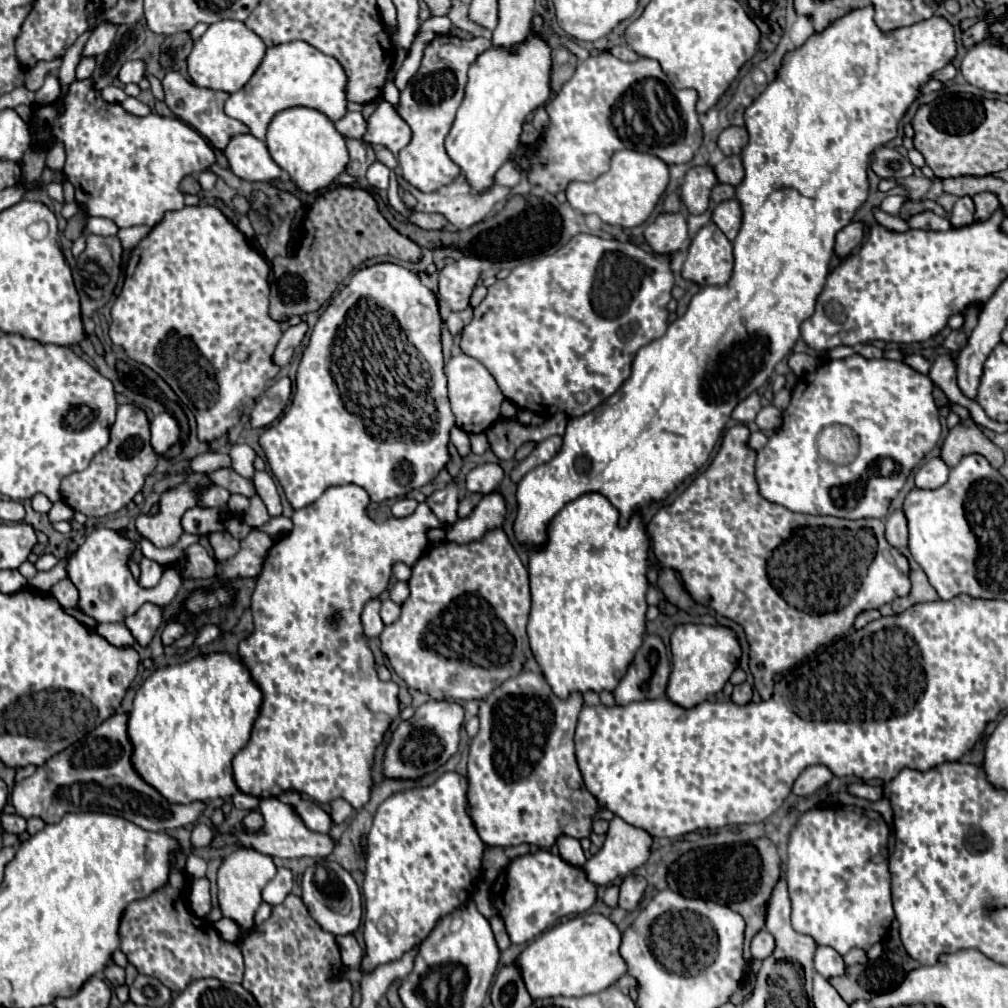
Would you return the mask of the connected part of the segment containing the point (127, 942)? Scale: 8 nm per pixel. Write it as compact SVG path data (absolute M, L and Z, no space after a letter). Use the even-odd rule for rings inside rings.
M174 854L172 862L174 870L170 874L170 884L144 900L132 902L126 908L120 926L122 952L128 956L128 962L134 964L140 974L158 978L172 992L182 992L192 980L208 976L214 976L224 982L240 982L244 974L244 960L240 948L222 940L210 922L196 918L188 910L188 880L182 870L186 856ZM130 916L134 918L134 936L130 928Z

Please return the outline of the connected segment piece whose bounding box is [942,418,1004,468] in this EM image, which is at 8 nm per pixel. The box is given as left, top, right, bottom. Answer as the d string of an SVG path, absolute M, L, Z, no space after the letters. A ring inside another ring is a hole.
M972 418L960 420L946 436L944 444L942 444L942 460L954 468L962 456L970 454L970 452L978 452L982 456L986 456L990 460L990 464L994 468L1000 468L1004 464L1004 454L1002 450L992 444L982 432L980 428L974 424Z

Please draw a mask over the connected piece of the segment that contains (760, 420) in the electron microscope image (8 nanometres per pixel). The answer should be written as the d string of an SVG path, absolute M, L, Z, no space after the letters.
M764 406L760 412L758 412L758 418L756 418L756 424L758 428L764 432L764 430L776 430L780 424L782 424L782 412L776 408L776 406Z

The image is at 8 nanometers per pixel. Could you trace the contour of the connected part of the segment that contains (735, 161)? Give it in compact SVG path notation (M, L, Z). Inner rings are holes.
M736 154L724 156L724 160L714 166L714 172L716 172L718 182L726 182L726 184L732 184L732 186L738 186L742 182L742 178L744 178L742 160Z

